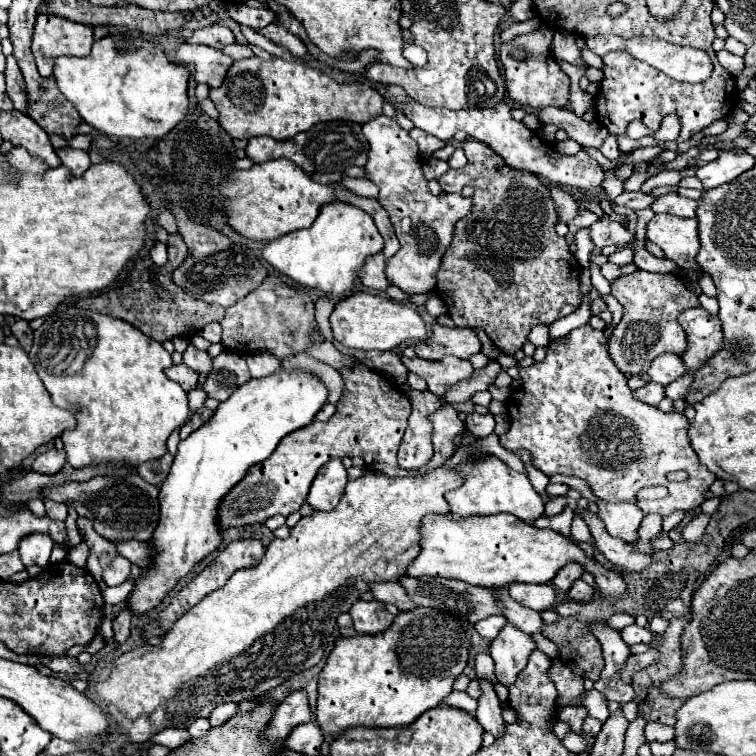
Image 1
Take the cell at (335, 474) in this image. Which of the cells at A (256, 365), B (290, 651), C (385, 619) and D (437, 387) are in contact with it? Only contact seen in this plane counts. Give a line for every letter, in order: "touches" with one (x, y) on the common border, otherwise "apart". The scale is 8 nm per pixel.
A: apart
B: touches (337, 504)
C: apart
D: apart

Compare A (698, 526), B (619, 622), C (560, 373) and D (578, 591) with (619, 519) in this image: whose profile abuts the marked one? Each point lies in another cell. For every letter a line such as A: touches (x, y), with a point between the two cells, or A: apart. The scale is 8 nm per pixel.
A: apart
B: apart
C: touches (625, 501)
D: apart

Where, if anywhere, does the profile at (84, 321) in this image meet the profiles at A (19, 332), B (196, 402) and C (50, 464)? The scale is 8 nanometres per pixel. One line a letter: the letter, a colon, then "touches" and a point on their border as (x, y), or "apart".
A: touches (32, 341)
B: touches (188, 404)
C: touches (66, 455)

